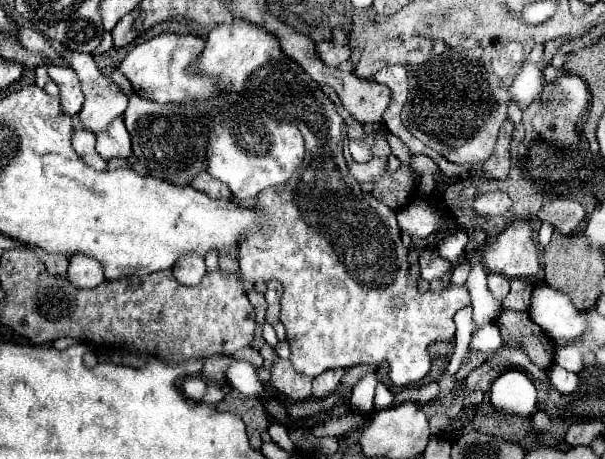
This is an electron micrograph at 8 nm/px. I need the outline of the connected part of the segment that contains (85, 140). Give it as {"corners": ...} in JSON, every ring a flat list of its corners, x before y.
{"corners":[[75,130,73,132,73,148,85,160,87,166,95,170,107,170,107,160,101,158,95,150,95,134,89,130]]}

